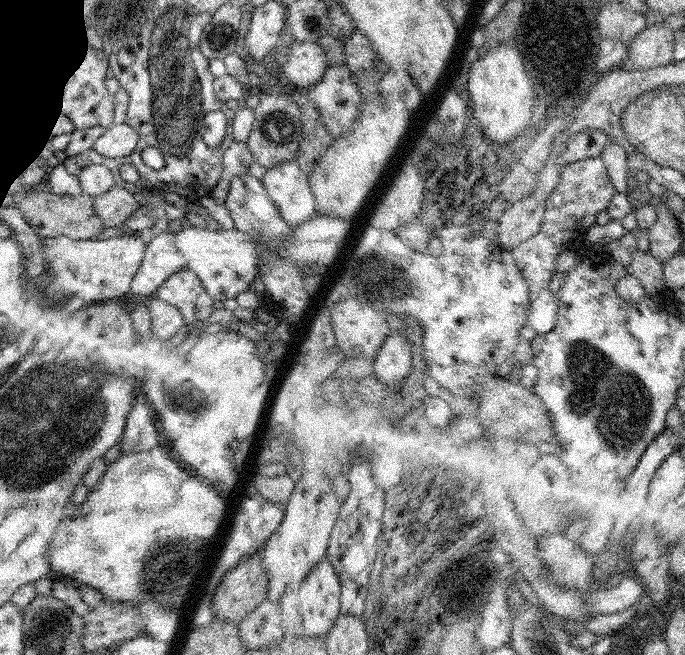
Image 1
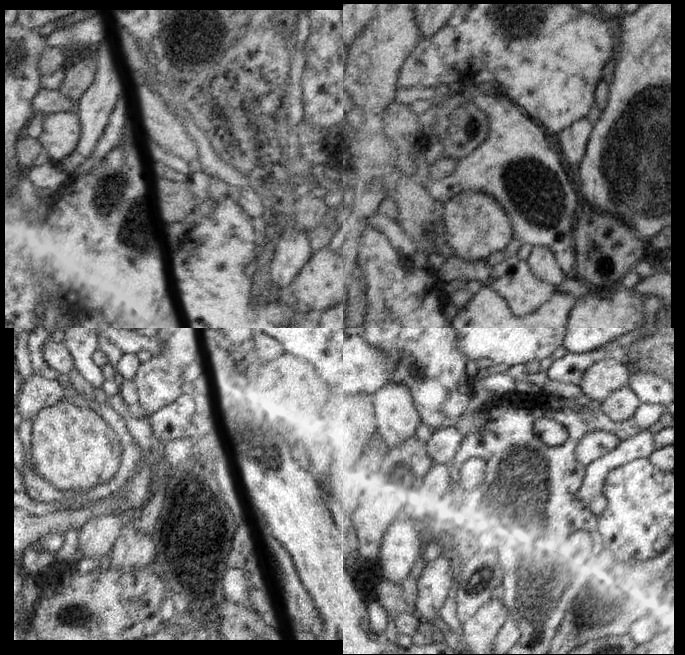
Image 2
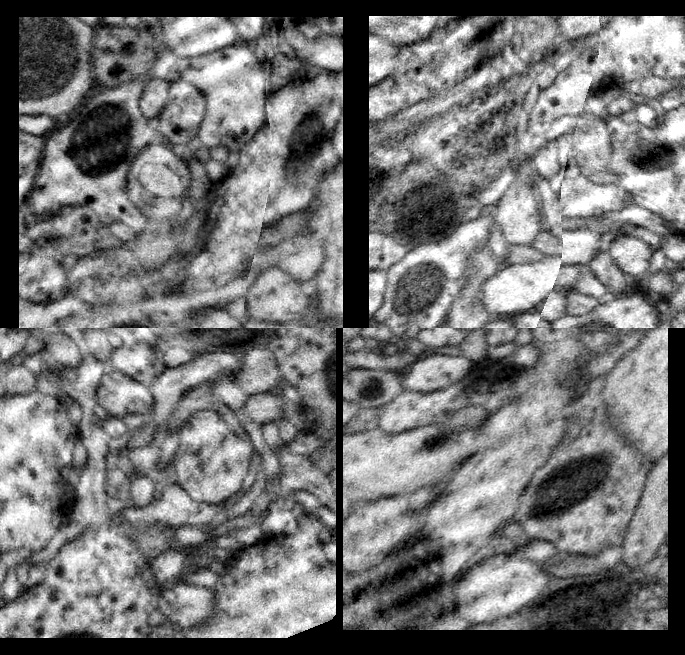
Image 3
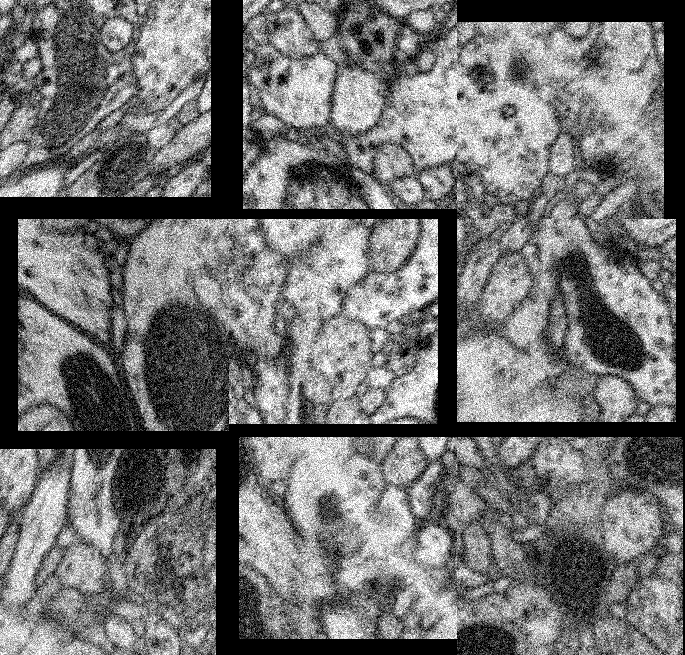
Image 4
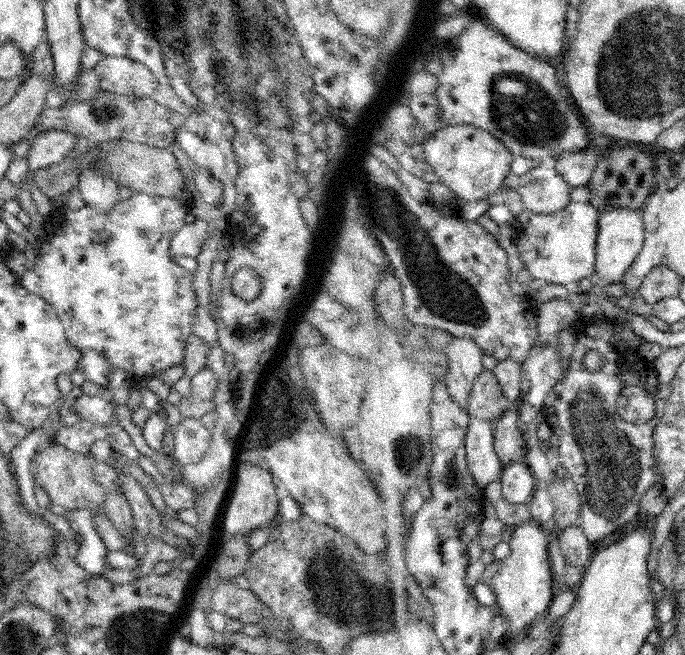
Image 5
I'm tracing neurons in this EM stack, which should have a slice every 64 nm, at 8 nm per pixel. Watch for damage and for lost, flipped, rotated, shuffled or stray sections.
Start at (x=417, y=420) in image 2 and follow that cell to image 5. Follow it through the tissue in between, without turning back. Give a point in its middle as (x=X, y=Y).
(x=467, y=357)

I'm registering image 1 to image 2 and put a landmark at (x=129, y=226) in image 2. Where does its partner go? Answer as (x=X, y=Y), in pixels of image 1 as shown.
(x=605, y=376)

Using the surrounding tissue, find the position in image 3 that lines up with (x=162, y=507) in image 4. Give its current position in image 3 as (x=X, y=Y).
(x=439, y=178)

